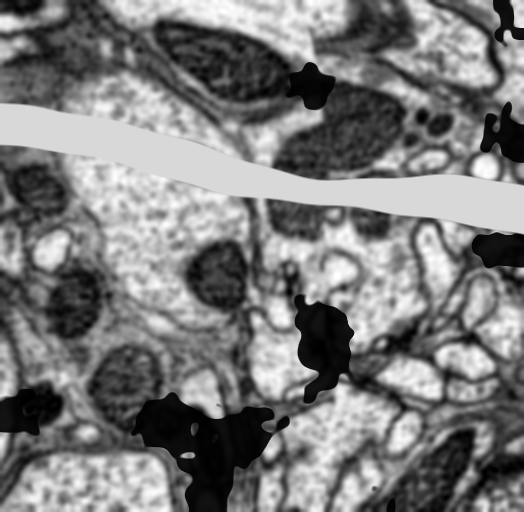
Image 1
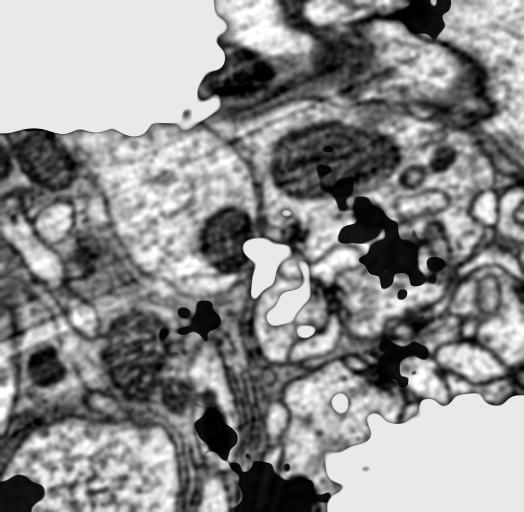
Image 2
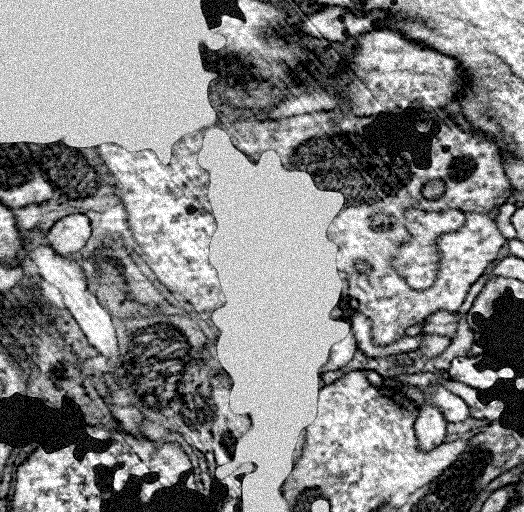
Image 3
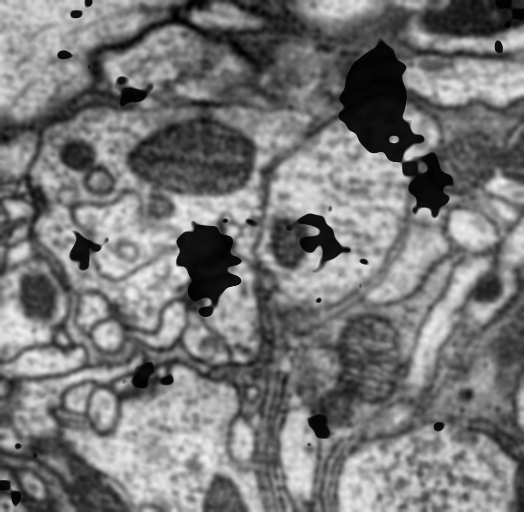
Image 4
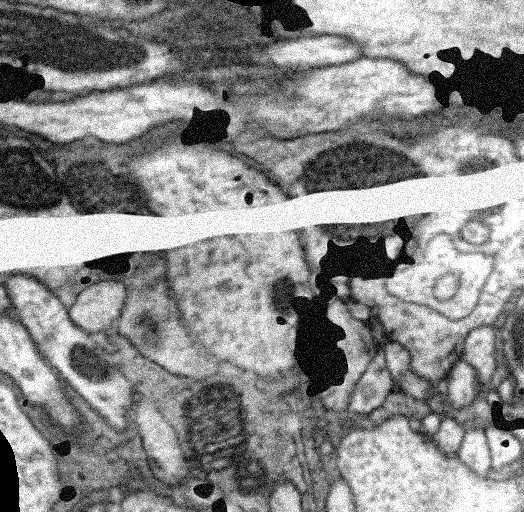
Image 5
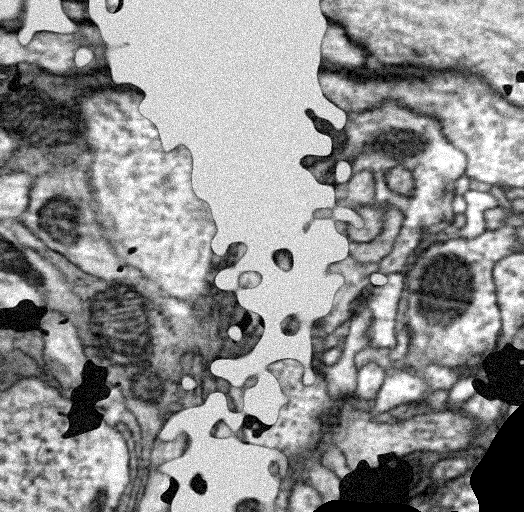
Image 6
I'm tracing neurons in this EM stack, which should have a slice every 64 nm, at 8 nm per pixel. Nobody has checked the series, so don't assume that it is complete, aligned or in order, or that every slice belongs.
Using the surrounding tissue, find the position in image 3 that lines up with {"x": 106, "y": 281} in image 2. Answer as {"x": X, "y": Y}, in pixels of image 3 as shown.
{"x": 120, "y": 289}

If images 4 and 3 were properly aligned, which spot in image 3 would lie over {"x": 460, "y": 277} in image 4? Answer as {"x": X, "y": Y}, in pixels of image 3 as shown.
{"x": 78, "y": 285}

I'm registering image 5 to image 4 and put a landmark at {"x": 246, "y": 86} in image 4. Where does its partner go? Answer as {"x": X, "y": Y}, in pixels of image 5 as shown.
{"x": 311, "y": 114}

